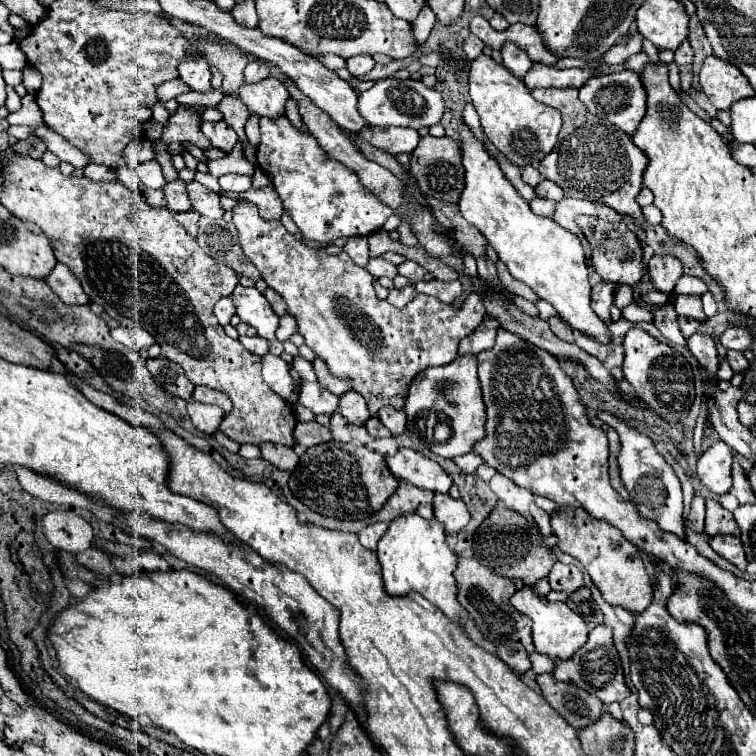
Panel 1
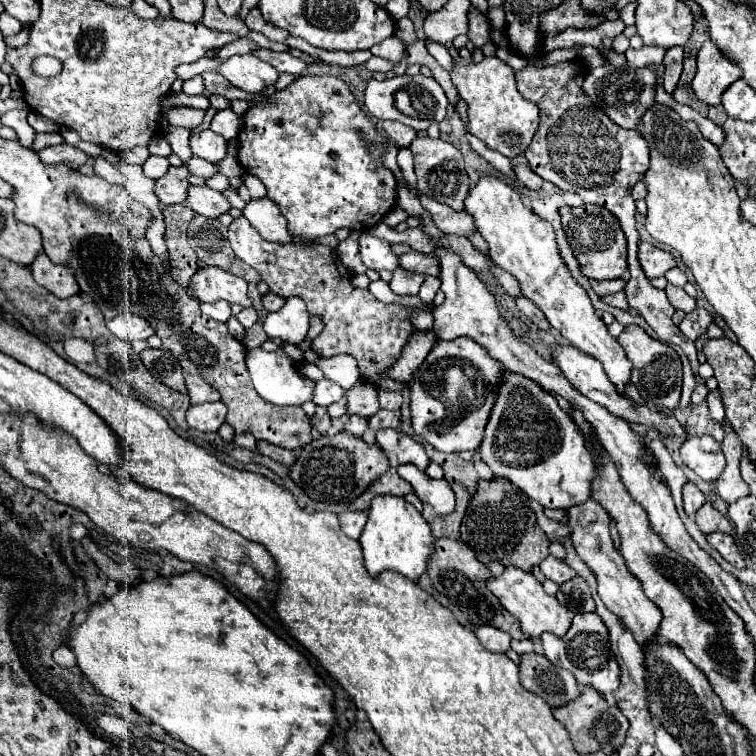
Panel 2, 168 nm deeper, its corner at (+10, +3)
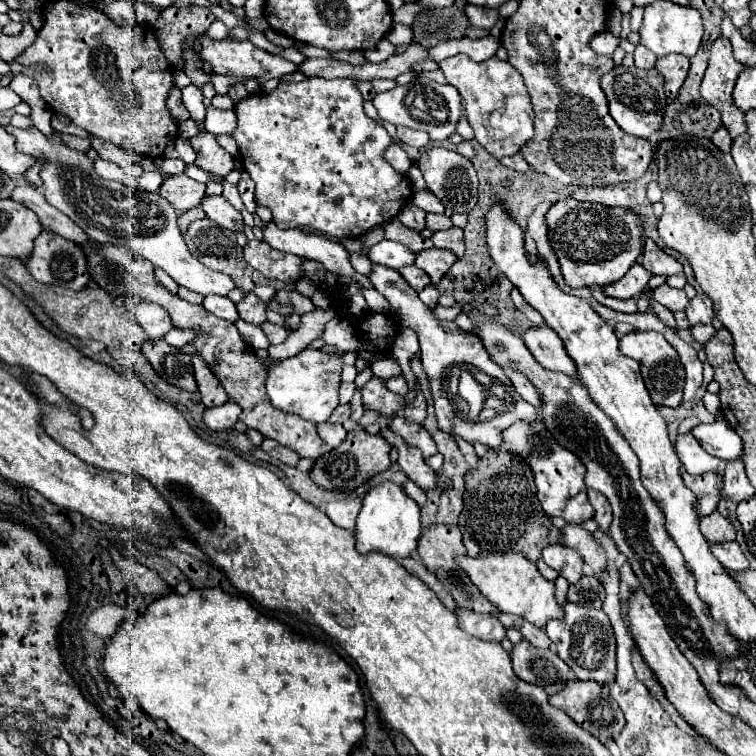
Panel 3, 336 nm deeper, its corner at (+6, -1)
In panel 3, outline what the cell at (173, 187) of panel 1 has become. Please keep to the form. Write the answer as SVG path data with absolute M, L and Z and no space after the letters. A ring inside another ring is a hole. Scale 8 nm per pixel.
M176 175L176 177L168 177L162 183L158 195L164 197L166 201L170 201L170 205L178 213L184 213L184 211L196 207L202 201L204 189L206 189L206 185L194 181L186 175Z

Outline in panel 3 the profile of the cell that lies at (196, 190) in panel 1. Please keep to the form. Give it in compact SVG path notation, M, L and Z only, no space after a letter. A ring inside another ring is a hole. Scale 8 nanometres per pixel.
M206 195L204 201L200 203L200 207L204 209L208 219L212 219L216 225L220 225L224 229L240 231L244 227L242 215L230 205L230 201L224 195L218 195L218 197Z

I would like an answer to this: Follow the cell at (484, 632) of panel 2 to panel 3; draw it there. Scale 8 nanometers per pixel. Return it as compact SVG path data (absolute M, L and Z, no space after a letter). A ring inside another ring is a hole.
M458 609L458 623L466 633L470 633L472 637L478 637L482 641L500 643L506 639L506 629L492 615L480 615L474 611Z

